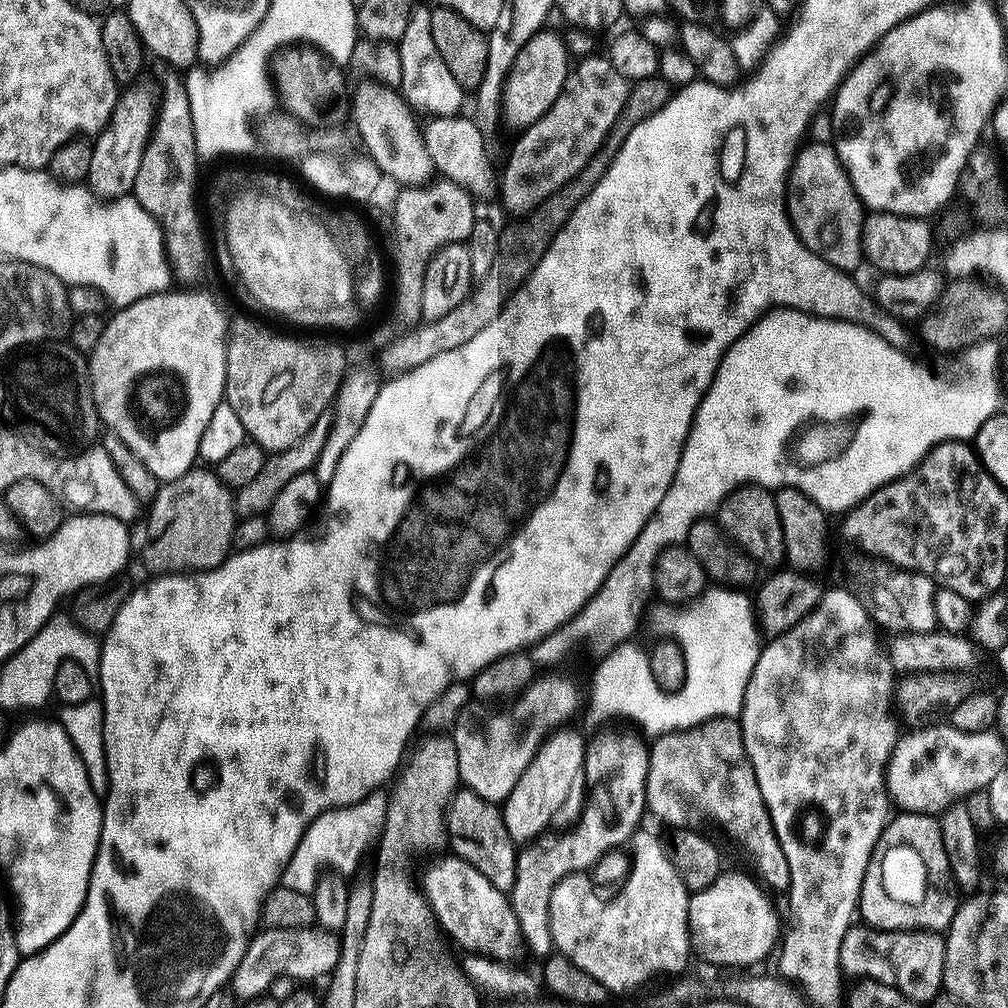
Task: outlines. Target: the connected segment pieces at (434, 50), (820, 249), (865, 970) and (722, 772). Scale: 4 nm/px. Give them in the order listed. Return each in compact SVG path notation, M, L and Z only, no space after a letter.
M413 7L408 14L406 34L398 41L398 55L401 60L401 82L399 91L413 109L430 112L434 116L452 116L464 104L465 89L454 82L446 62L442 62L442 54L438 54L438 46L434 46L434 38L430 34L430 14L432 8Z
M805 143L796 153L792 173L788 176L788 220L792 223L792 229L796 231L797 238L808 247L809 252L818 254L818 258L830 262L830 266L834 266L840 272L855 273L855 268L864 260L862 230L865 215L864 204L854 190L852 179L848 176L848 171L844 169L844 163L837 156L835 147L831 143Z
M853 926L840 947L840 966L847 975L896 988L905 998L924 1006L941 995L944 986L944 942L945 937L935 932L882 932Z
M717 718L694 728L685 728L683 732L665 732L655 737L650 746L656 749L656 764L660 764L660 768L676 768L676 772L672 772L679 784L676 792L688 795L748 851L756 867L755 875L769 889L787 889L790 866L786 854L782 854L762 790L758 790L758 778L744 749L739 723L732 718Z

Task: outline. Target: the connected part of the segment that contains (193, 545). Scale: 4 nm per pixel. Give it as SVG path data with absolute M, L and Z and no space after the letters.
M163 483L151 504L142 562L152 574L187 574L216 568L228 559L235 531L235 501L224 484Z

